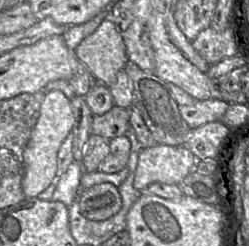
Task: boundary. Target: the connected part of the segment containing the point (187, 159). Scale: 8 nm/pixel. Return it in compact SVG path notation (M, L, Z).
M156 145L139 153L133 186L147 192L152 183L179 184L197 163L194 154L184 146Z

